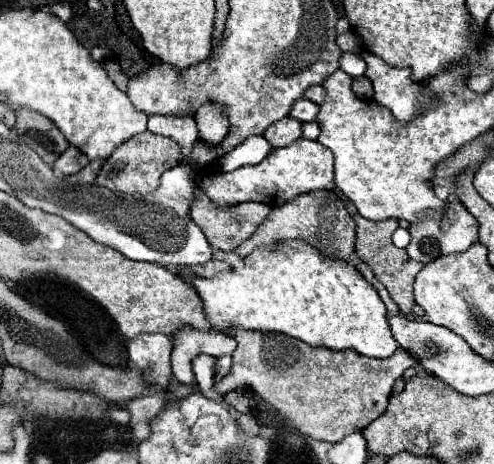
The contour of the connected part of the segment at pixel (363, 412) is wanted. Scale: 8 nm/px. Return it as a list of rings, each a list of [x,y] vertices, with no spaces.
[[[234,328],[236,354],[230,374],[216,384],[224,396],[236,388],[250,386],[270,402],[304,436],[324,442],[340,442],[352,432],[362,432],[388,406],[392,384],[416,360],[402,348],[390,358],[368,358],[354,350],[328,350],[310,346],[278,332],[254,332]]]

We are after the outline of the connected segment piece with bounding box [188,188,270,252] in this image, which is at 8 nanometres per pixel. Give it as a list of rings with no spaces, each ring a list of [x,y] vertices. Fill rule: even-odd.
[[[198,188],[196,194],[194,194],[194,200],[190,204],[188,216],[194,220],[196,226],[200,226],[200,230],[206,234],[208,242],[214,248],[220,248],[220,250],[230,252],[230,250],[238,248],[246,238],[250,238],[254,234],[254,230],[262,224],[262,220],[268,216],[268,212],[270,212],[270,206],[258,204],[258,202],[242,202],[242,204],[234,204],[234,206],[216,206]]]

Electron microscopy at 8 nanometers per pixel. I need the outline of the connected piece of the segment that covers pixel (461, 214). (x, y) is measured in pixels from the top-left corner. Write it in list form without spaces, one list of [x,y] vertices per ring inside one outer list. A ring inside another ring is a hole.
[[[448,202],[446,210],[442,212],[428,212],[428,218],[420,220],[418,224],[410,226],[410,234],[412,234],[412,242],[408,244],[406,252],[412,260],[428,264],[440,256],[446,254],[454,254],[454,252],[464,252],[466,248],[470,248],[476,240],[478,240],[478,222],[472,218],[472,214],[460,204],[460,202]]]

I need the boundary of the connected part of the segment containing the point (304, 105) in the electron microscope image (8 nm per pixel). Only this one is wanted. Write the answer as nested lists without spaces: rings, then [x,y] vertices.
[[[302,98],[302,100],[298,100],[298,102],[294,104],[290,116],[296,118],[296,120],[300,120],[300,122],[314,122],[316,116],[318,116],[318,112],[320,112],[320,106],[318,106],[318,104]]]

